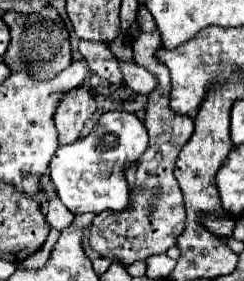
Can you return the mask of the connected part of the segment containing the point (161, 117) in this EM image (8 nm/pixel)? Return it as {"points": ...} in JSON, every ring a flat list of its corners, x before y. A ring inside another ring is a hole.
{"points":[[154,28,152,32,142,32,134,40,132,48,134,48,136,64,144,66,158,78,158,88,154,90,154,94,148,96,146,120,144,120,148,136,150,136,150,148,138,160,138,164,126,170,126,178,130,186,130,206,122,214,112,214,110,224,108,224,108,212,98,214,90,230,90,246,96,252,100,252,100,256,112,258,112,262,122,262,122,264,146,260,152,254,164,254,170,246,176,244,178,236,184,232,186,208,184,208,180,186,174,178,174,164,182,146,190,140,194,132,194,120,190,116,176,114,170,108,170,88,172,88,170,70,156,56,156,52,162,48,162,36,158,28],[132,172,136,172,134,184,132,184]]}

